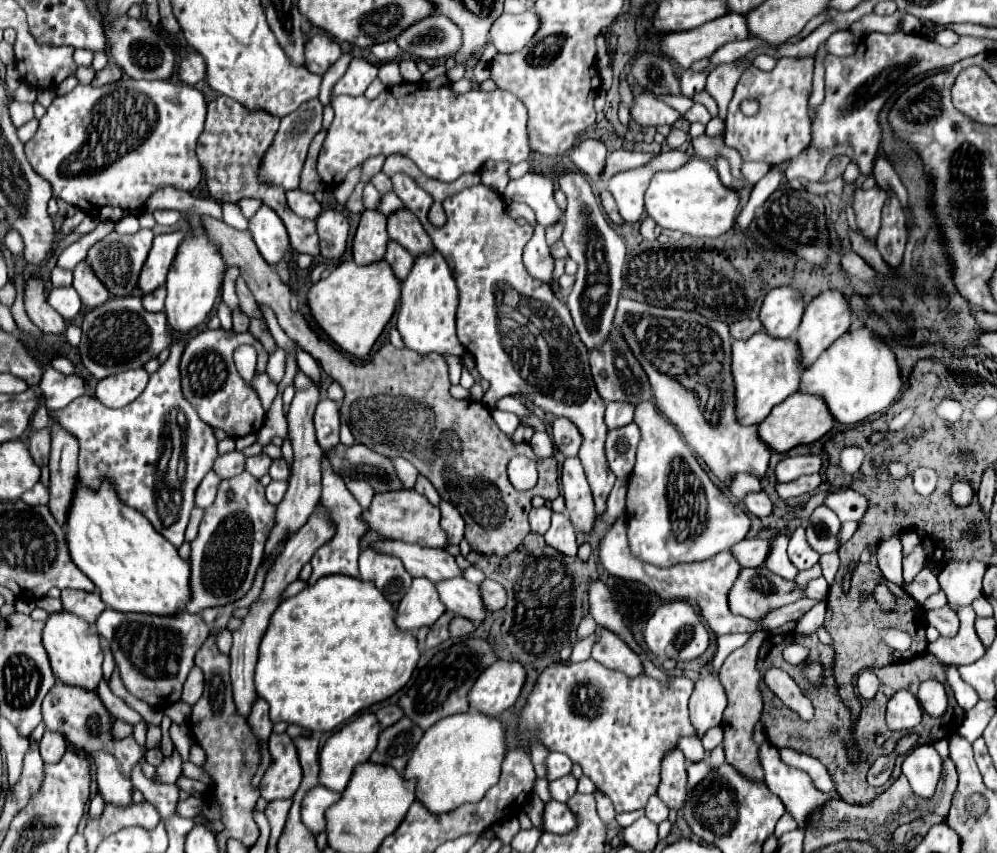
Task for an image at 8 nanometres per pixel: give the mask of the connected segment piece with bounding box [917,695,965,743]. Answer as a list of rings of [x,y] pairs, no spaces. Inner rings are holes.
[[[953,695],[949,697],[949,711],[945,713],[945,719],[933,719],[929,715],[923,717],[921,725],[917,727],[919,733],[919,743],[933,743],[939,739],[947,739],[953,733],[957,733],[959,723],[963,723],[965,711],[957,705]]]

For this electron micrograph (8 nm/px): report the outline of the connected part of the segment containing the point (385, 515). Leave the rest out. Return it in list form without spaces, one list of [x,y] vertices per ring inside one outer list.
[[[413,489],[397,491],[397,493],[377,493],[373,497],[371,509],[363,513],[363,519],[369,523],[369,527],[387,539],[397,539],[405,543],[425,545],[425,547],[447,547],[449,541],[445,541],[445,531],[439,527],[439,507],[433,507],[423,495],[419,495]]]

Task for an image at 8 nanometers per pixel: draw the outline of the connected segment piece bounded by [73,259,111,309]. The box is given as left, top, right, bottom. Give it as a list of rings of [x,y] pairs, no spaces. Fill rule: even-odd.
[[[83,259],[75,269],[73,269],[73,287],[77,289],[81,301],[85,307],[99,307],[105,301],[111,299],[109,289],[105,289],[105,285],[101,283],[101,279],[89,269],[87,259]]]

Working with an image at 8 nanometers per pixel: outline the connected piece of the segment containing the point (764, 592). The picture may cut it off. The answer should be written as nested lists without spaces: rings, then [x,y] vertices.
[[[767,567],[741,569],[737,583],[733,585],[733,589],[729,593],[729,609],[735,615],[743,615],[743,617],[749,617],[749,619],[761,619],[767,613],[771,613],[773,609],[795,603],[797,599],[803,599],[803,597],[811,597],[811,599],[821,601],[827,595],[827,591],[829,591],[829,585],[827,585],[827,581],[823,577],[807,581],[807,587],[803,591],[795,581],[785,581],[783,577],[777,577],[775,573],[771,573]]]

